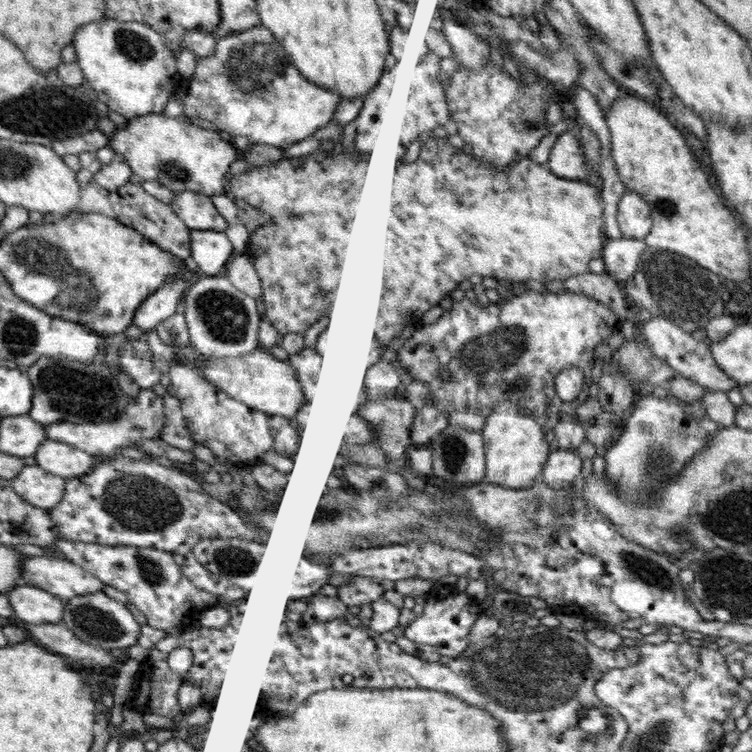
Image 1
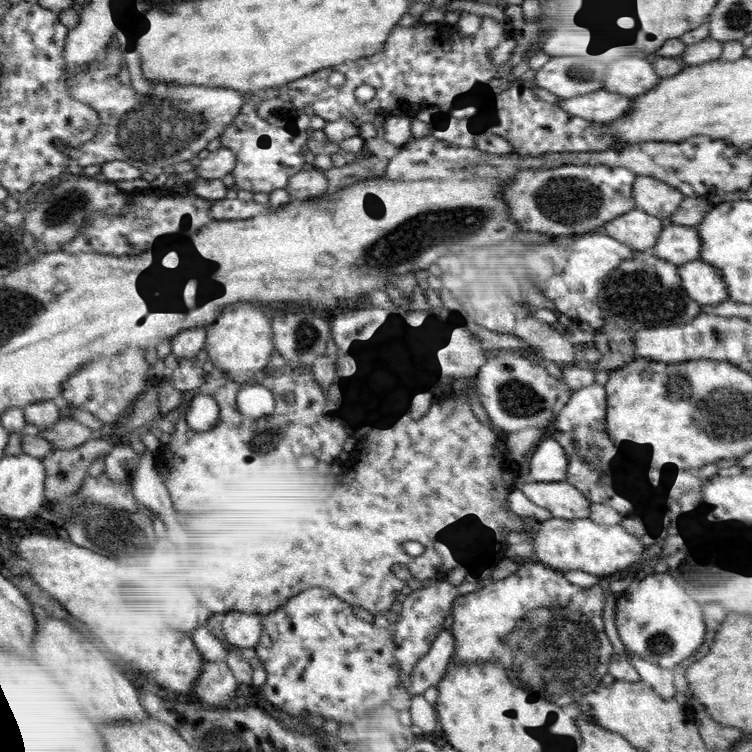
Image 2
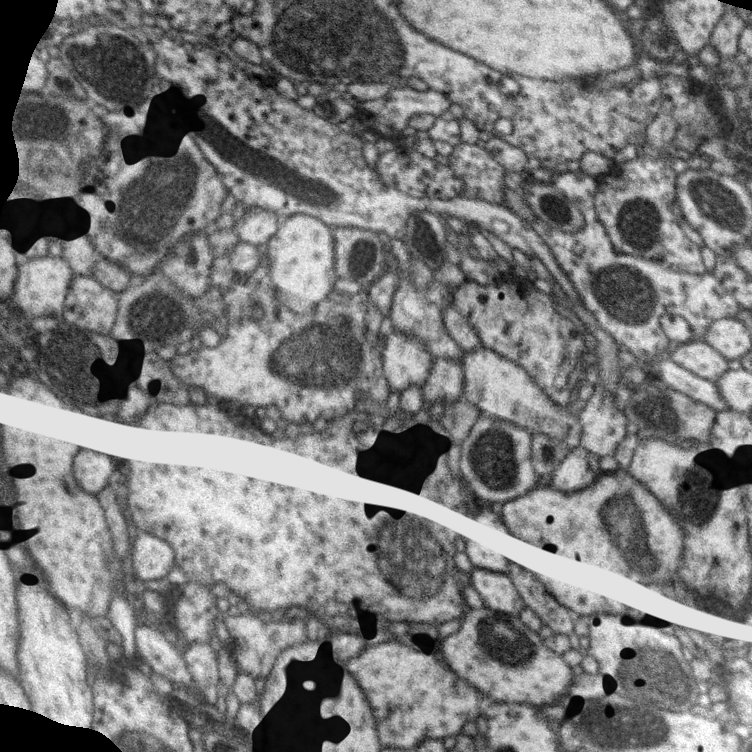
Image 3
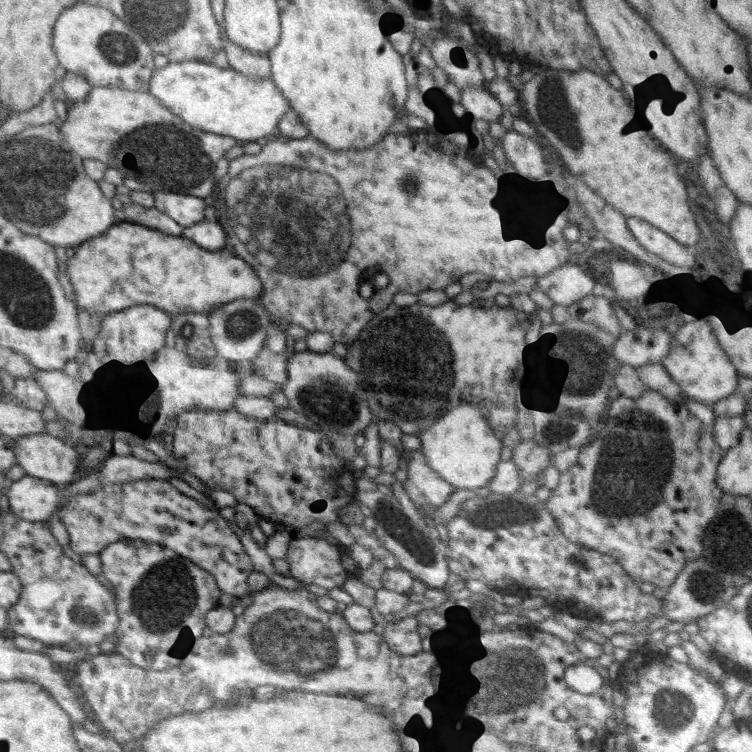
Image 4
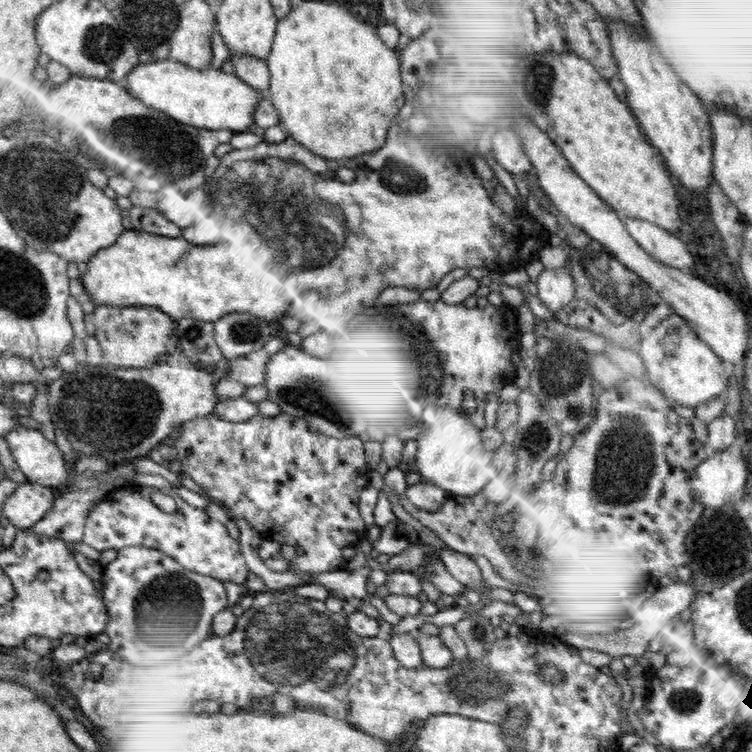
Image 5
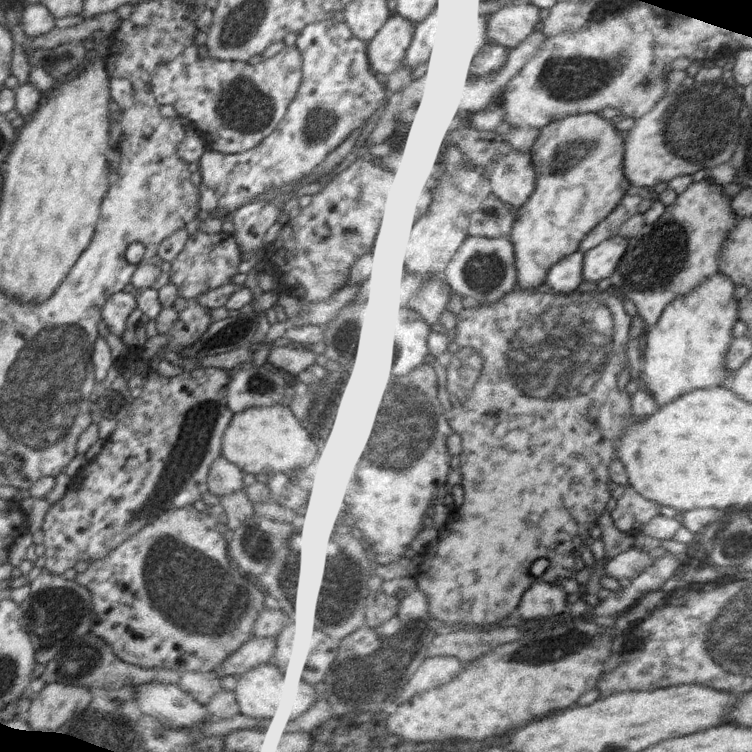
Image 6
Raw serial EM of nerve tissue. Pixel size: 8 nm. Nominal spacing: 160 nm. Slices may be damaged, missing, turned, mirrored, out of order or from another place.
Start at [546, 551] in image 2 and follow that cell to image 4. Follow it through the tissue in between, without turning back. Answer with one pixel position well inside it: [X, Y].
[129, 131]

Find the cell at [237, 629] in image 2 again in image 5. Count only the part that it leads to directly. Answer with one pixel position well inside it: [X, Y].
[507, 148]

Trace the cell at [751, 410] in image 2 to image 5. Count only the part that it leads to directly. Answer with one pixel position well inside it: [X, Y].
[141, 270]

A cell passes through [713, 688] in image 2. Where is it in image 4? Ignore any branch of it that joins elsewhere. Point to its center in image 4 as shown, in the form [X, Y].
[7, 13]

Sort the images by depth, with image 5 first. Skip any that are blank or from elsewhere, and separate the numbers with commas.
5, 4, 6, 3, 1, 2

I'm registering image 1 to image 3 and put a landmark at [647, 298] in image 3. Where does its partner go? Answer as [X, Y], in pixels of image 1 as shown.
[120, 505]

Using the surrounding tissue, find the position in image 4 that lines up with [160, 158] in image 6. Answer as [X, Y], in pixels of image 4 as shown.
[244, 648]

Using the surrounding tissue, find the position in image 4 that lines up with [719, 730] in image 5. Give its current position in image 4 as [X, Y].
[714, 726]

